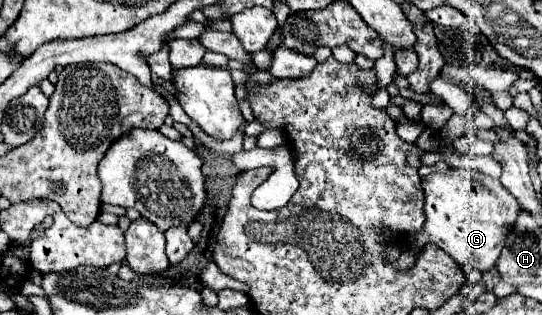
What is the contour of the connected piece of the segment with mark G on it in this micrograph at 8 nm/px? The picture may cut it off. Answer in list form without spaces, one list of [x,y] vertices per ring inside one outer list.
[[[448,167],[426,175],[422,179],[422,189],[426,197],[426,223],[420,233],[424,233],[426,243],[438,245],[460,265],[474,267],[482,273],[492,269],[504,247],[506,231],[516,221],[516,197],[512,197],[498,179],[464,167]]]

